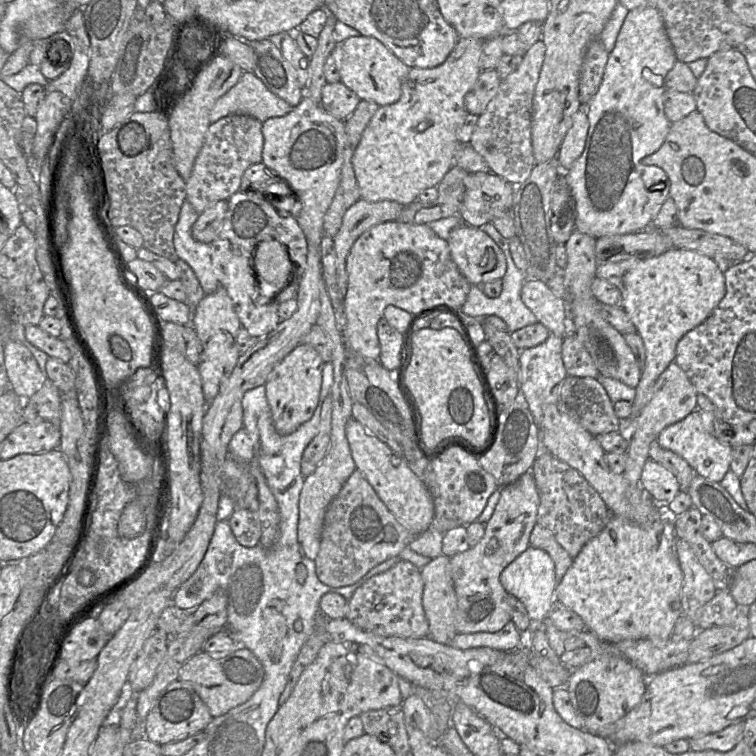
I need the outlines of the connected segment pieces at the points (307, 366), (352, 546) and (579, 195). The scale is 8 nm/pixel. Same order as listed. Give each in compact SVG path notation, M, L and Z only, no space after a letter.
M299 343L271 371L266 383L266 397L273 425L280 435L289 435L308 421L317 406L322 383L322 361L310 345Z
M355 469L326 510L320 547L314 560L316 576L321 583L333 588L353 585L378 564L398 556L415 536L396 520L364 475Z
M652 7L629 10L615 47L609 53L599 89L585 106L589 129L584 150L571 168L563 173L575 199L575 229L579 232L599 238L648 229L669 197L670 181L665 171L656 165L646 165L643 160L661 147L670 131L671 123L664 111L665 79L676 62L677 58L659 11Z

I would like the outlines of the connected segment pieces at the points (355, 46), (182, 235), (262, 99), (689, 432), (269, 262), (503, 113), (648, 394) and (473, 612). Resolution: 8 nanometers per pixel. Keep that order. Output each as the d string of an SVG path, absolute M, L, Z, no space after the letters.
M358 35L336 44L333 55L340 74L340 81L360 100L386 106L401 97L401 85L410 68L397 58L385 45L373 37Z
M185 200L174 231L174 247L180 259L185 261L195 272L204 293L214 293L220 283L216 278L209 244L196 241L192 236L192 226L199 215L189 201Z
M243 72L236 85L216 101L209 121L213 124L228 115L248 115L263 123L292 110L292 106L272 93L253 72Z
M699 409L691 412L681 421L664 428L657 441L661 447L680 455L696 473L710 481L720 483L730 469L733 447L715 436L707 425L704 413Z
M277 240L261 242L253 255L254 279L258 280L258 295L263 301L275 301L281 304L296 298L299 283L299 264L290 259L286 246Z
M536 41L523 55L519 67L501 80L495 97L478 116L469 145L487 162L490 172L512 185L519 185L530 175L536 162L531 140L532 103L535 87L545 57L543 41Z
M671 248L651 258L599 263L596 276L606 279L621 291L622 308L645 346L646 360L632 402L632 414L628 421L623 421L624 431L629 431L631 423L651 399L657 379L674 362L679 340L703 323L725 296L724 268L713 258L701 253Z
M531 471L499 489L500 499L485 524L482 539L474 547L449 558L449 570L456 594L455 628L458 634L495 633L511 620L509 593L500 582L500 574L530 546L529 539L537 523L540 498Z

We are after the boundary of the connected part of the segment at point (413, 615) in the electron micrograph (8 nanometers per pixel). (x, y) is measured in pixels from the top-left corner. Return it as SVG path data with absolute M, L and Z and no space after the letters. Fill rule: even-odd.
M400 560L387 571L371 577L347 601L346 618L365 631L403 638L429 637L429 625L422 606L423 581L420 570Z

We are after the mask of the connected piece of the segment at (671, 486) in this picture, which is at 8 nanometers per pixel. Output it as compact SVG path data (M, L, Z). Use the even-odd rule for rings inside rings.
M648 459L644 464L640 484L660 505L668 505L681 491L681 486L675 475L651 459Z

